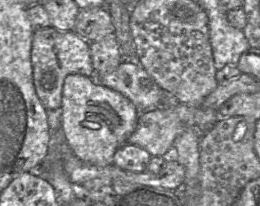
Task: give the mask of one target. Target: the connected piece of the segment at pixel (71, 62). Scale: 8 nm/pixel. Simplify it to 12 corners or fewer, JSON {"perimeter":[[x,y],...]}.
{"perimeter":[[35,29],[36,94],[61,107],[68,75],[95,77],[90,43],[73,31]]}

